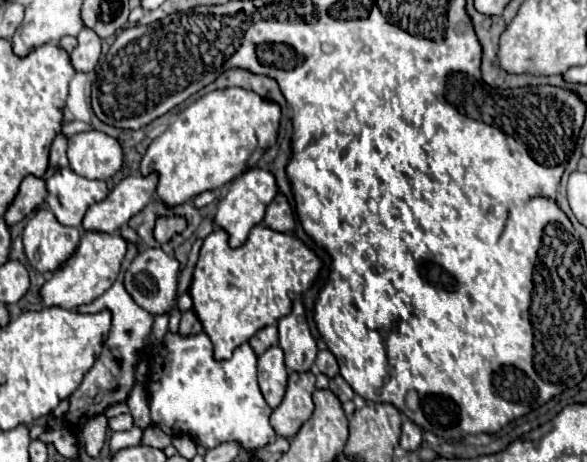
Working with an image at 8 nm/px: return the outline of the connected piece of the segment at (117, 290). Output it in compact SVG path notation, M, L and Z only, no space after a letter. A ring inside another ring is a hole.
M128 243L126 259L122 263L120 277L114 281L114 285L102 297L94 299L88 305L78 307L78 313L98 313L98 311L108 309L112 313L112 329L110 329L110 337L106 339L106 349L102 349L102 353L96 359L96 363L92 365L92 369L86 373L82 385L70 397L70 409L64 415L64 427L70 429L72 433L80 433L80 429L86 425L90 415L106 411L110 405L116 405L116 403L122 403L128 399L128 395L134 387L134 381L136 381L136 367L138 367L140 353L150 345L154 315L144 311L140 305L136 305L134 299L124 291L124 285L122 285L122 275L124 275L130 259L136 253L138 253L138 247L134 243ZM92 405L94 405L94 409L92 409L92 413L88 413L88 409Z

